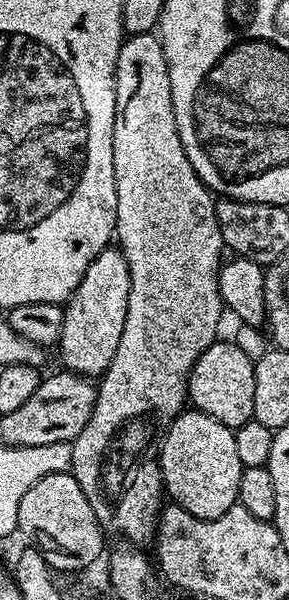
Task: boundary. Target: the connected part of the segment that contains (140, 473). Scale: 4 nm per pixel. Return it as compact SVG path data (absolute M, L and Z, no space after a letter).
M150 32L147 34L129 34L125 41L121 44L121 51L119 52L119 60L117 61L117 91L115 92L115 128L113 129L113 163L115 164L115 192L117 193L117 228L115 231L115 242L119 247L121 254L127 260L129 265L129 275L131 276L131 292L127 296L127 320L123 320L123 336L119 336L119 348L115 348L115 356L111 360L111 364L105 369L105 373L100 375L99 385L97 386L97 399L95 400L95 408L91 412L91 420L87 420L87 424L83 428L83 432L79 432L79 436L74 438L73 455L71 456L72 476L79 484L79 488L83 488L83 496L87 496L87 500L91 504L91 508L95 512L95 516L99 520L102 530L106 535L113 536L118 534L118 539L124 540L129 544L145 544L141 542L152 543L157 532L157 519L163 509L163 487L161 484L161 459L159 457L161 452L161 439L165 437L165 431L169 429L169 425L173 423L176 418L186 409L187 395L189 392L189 373L195 364L195 360L199 360L199 356L203 356L203 352L207 352L207 348L211 343L218 341L219 334L217 329L221 326L221 314L223 315L223 303L219 296L219 280L217 273L220 272L223 265L223 257L221 252L226 249L224 241L220 236L219 224L216 220L216 208L214 206L215 198L210 190L203 185L199 180L197 173L191 168L191 160L187 160L187 152L183 152L183 144L179 140L179 128L175 124L175 112L173 111L173 101L171 100L171 76L169 75L169 65L165 59L165 53L161 47L161 39L156 33Z

